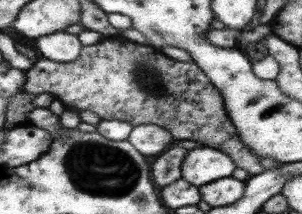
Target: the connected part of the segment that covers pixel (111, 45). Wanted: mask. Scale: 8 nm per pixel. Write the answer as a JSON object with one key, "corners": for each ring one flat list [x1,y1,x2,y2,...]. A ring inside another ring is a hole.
{"corners":[[122,34,105,39,95,45,84,46,80,56,70,63,57,63,40,58,28,72,23,84,23,91,34,96,46,93,61,102,64,108,80,113,85,109,93,111,100,119,126,121,133,127,154,124,168,130,175,139,190,139,202,146,210,147,228,155,236,168,248,171,255,176,263,173,259,158,240,140,238,130,226,114,222,95,212,85,196,63,183,63,165,57,160,49,148,45,139,45,128,41]]}

